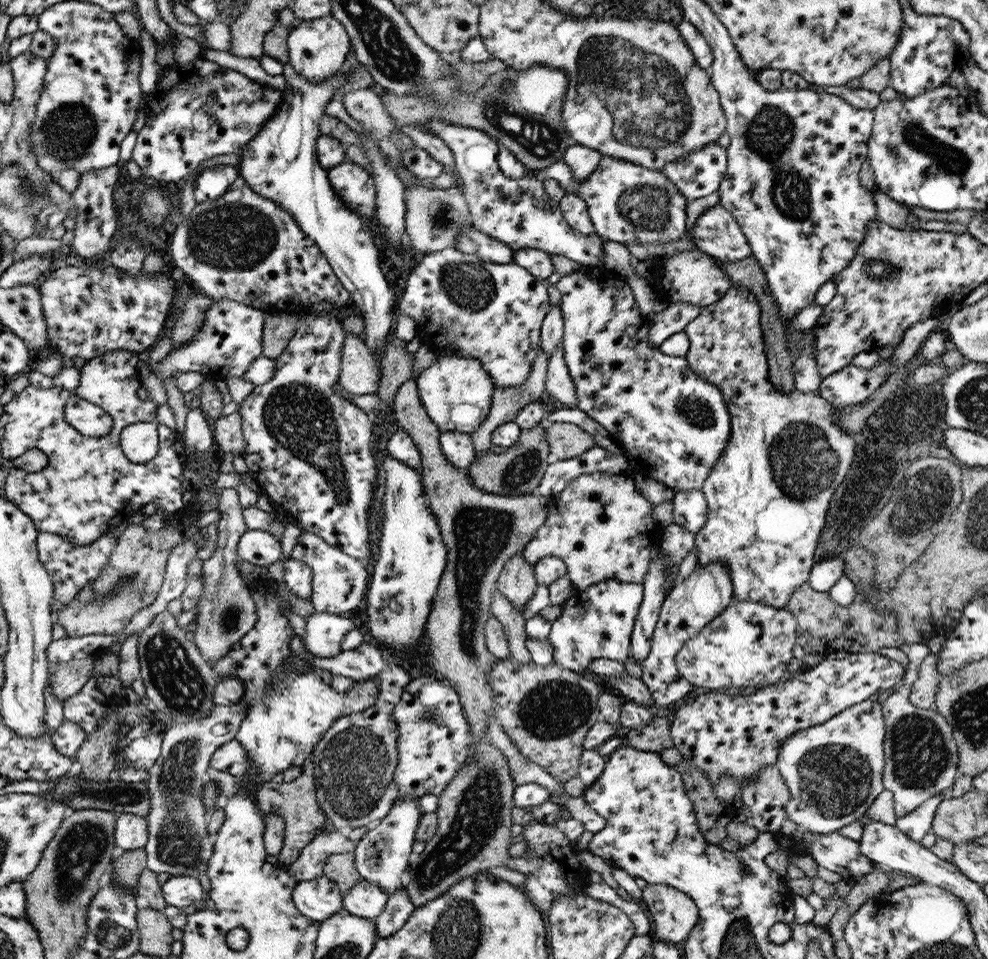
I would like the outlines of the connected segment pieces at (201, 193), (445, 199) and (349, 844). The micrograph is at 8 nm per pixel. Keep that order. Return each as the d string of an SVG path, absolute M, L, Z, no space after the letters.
M218 165L202 170L192 186L196 202L203 203L220 198L231 189L238 178L238 169L233 165Z
M416 175L412 176L416 178L416 183L410 183L408 187L404 188L406 192L410 192L410 197L408 201L406 201L407 213L405 214L405 231L408 233L408 245L417 252L423 253L424 256L432 254L432 252L456 248L459 234L466 227L473 227L471 223L471 211L468 210L467 199L463 197L463 193L446 189L430 189L430 187L424 187L424 185L420 185L420 180L422 179L419 179Z
M330 826L325 831L320 831L316 834L314 840L310 845L307 845L300 856L293 862L293 864L286 868L288 874L296 880L296 882L305 881L308 879L315 879L323 875L323 867L325 860L334 854L352 852L356 848L356 843L352 842L347 833L337 831L334 827Z

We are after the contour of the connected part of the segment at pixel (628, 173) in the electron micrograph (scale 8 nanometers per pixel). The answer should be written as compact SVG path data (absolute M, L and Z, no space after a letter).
M504 147L499 148L499 166L508 178L536 178L543 182L554 179L560 183L565 194L575 194L584 200L597 235L606 241L622 245L632 243L664 244L676 242L686 234L686 209L688 200L678 188L662 174L661 170L648 169L636 163L602 157L598 166L584 182L576 182L563 160L548 166L548 169L530 174L530 170Z

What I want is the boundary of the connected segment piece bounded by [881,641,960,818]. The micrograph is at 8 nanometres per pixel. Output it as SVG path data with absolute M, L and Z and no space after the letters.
M912 642L898 647L909 659L904 673L906 683L890 694L881 705L886 735L884 736L885 767L883 783L886 790L893 792L895 815L906 816L929 798L951 790L958 777L959 750L954 741L952 728L945 718L933 707L916 708L909 701L913 682L918 678L922 662L930 655L924 642Z

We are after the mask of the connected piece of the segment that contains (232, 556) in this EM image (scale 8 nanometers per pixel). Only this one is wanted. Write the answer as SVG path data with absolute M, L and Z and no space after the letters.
M222 489L218 502L220 520L217 523L217 547L212 557L203 560L201 574L205 576L204 590L197 604L196 631L192 635L196 648L211 665L218 658L224 658L224 654L230 652L232 645L236 645L258 621L258 610L249 583L240 576L236 567L239 559L237 544L240 537L249 529L242 514L243 506L240 504L238 491Z

